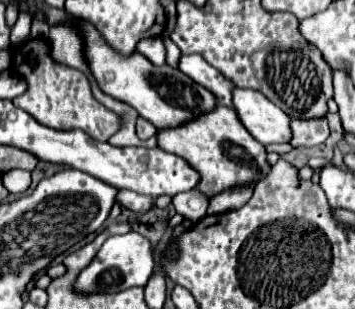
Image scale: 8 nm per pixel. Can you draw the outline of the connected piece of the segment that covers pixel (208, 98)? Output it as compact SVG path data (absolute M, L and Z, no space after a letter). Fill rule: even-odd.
M79 22L81 34L85 38L87 48L87 60L91 66L91 72L95 80L99 82L101 90L111 94L113 98L133 106L139 116L149 120L157 130L165 128L177 128L183 126L207 112L211 112L217 106L217 98L205 88L193 82L189 76L181 74L181 70L173 70L171 66L157 68L153 66L143 54L133 54L129 58L113 52L109 46L105 46L105 40L89 22Z

